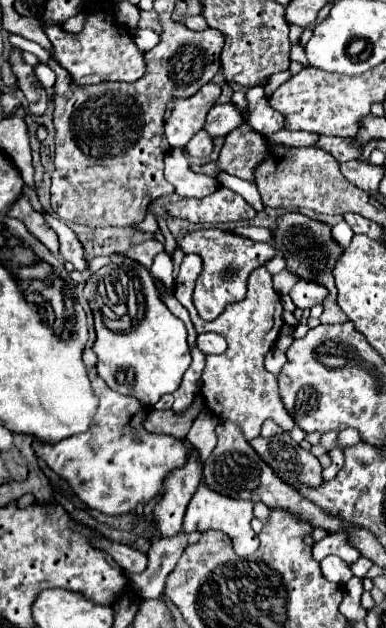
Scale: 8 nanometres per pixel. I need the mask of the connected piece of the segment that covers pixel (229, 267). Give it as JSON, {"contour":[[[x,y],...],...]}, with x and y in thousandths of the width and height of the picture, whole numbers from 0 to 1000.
{"contour":[[[573,363],[490,369],[479,379],[464,382],[464,395],[479,404],[505,401],[526,411],[526,433],[521,433],[505,465],[500,465],[505,490],[510,490],[516,503],[526,503],[526,510],[552,510],[578,497],[578,490],[588,484],[630,478],[630,471],[640,465],[640,439],[666,424],[681,424],[692,414],[702,414],[712,408],[712,395],[702,389],[655,385],[655,382],[640,382],[635,376],[604,373],[604,369],[588,369]]]}

